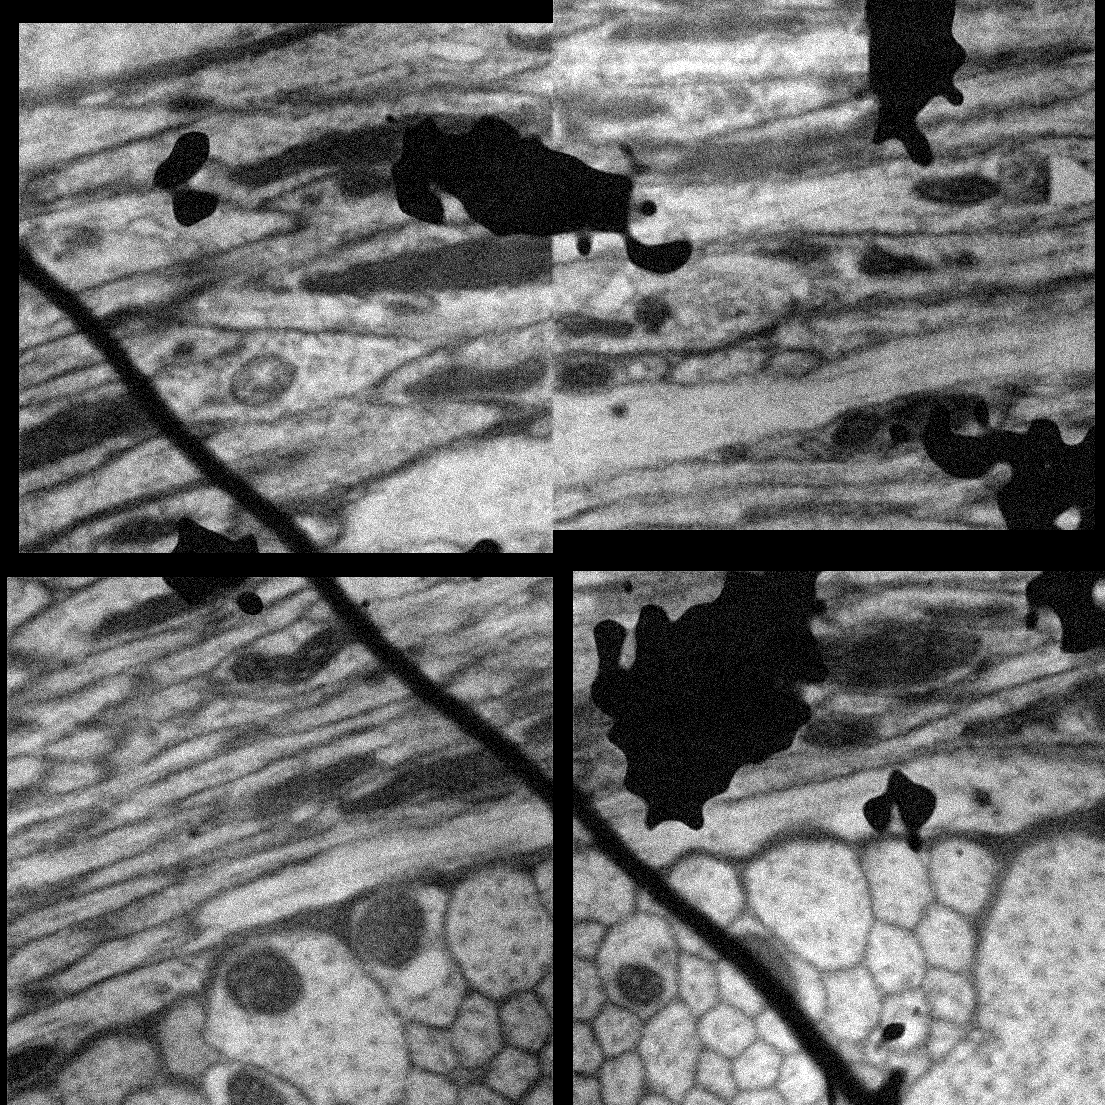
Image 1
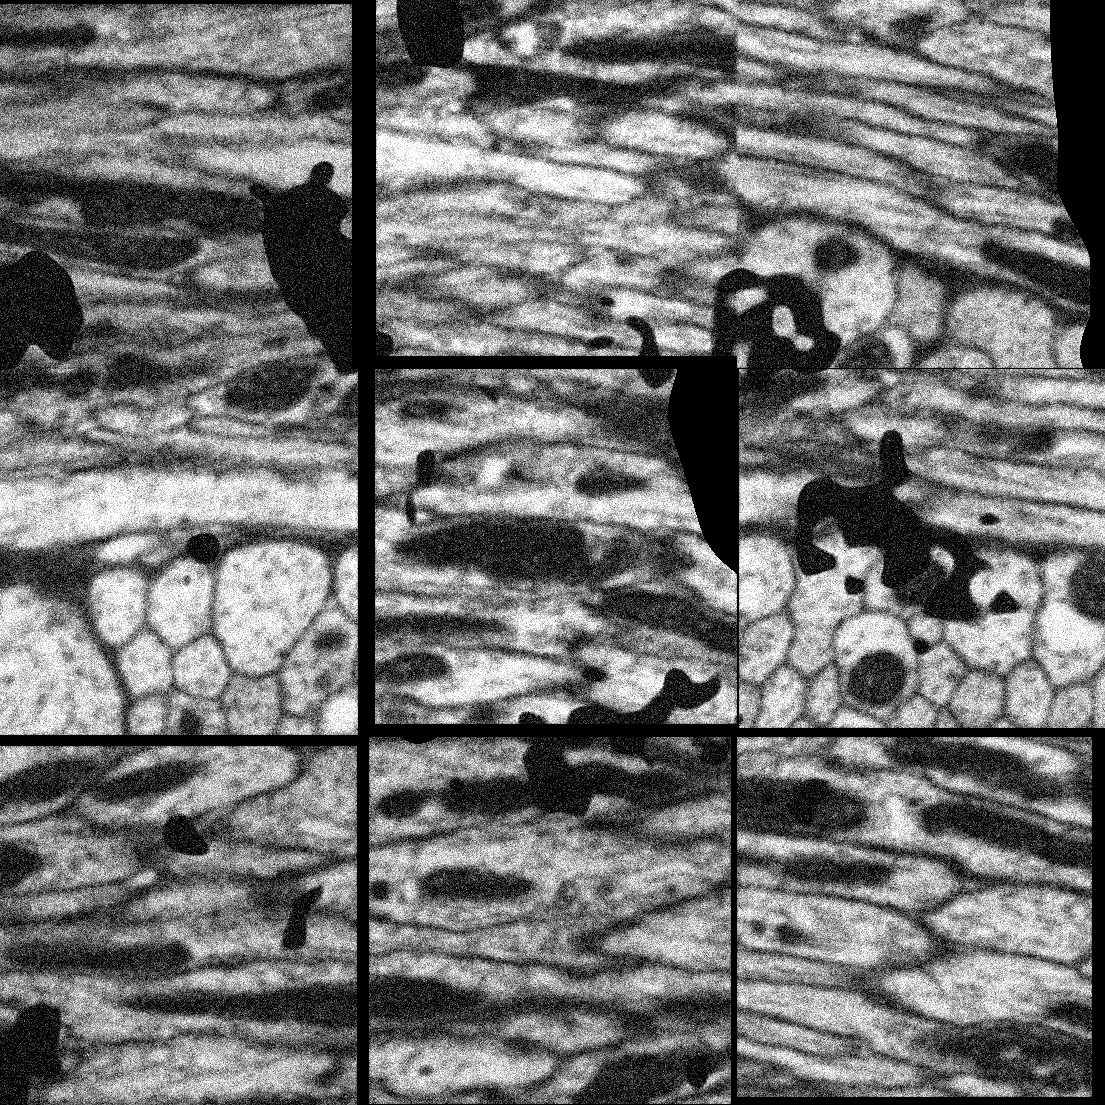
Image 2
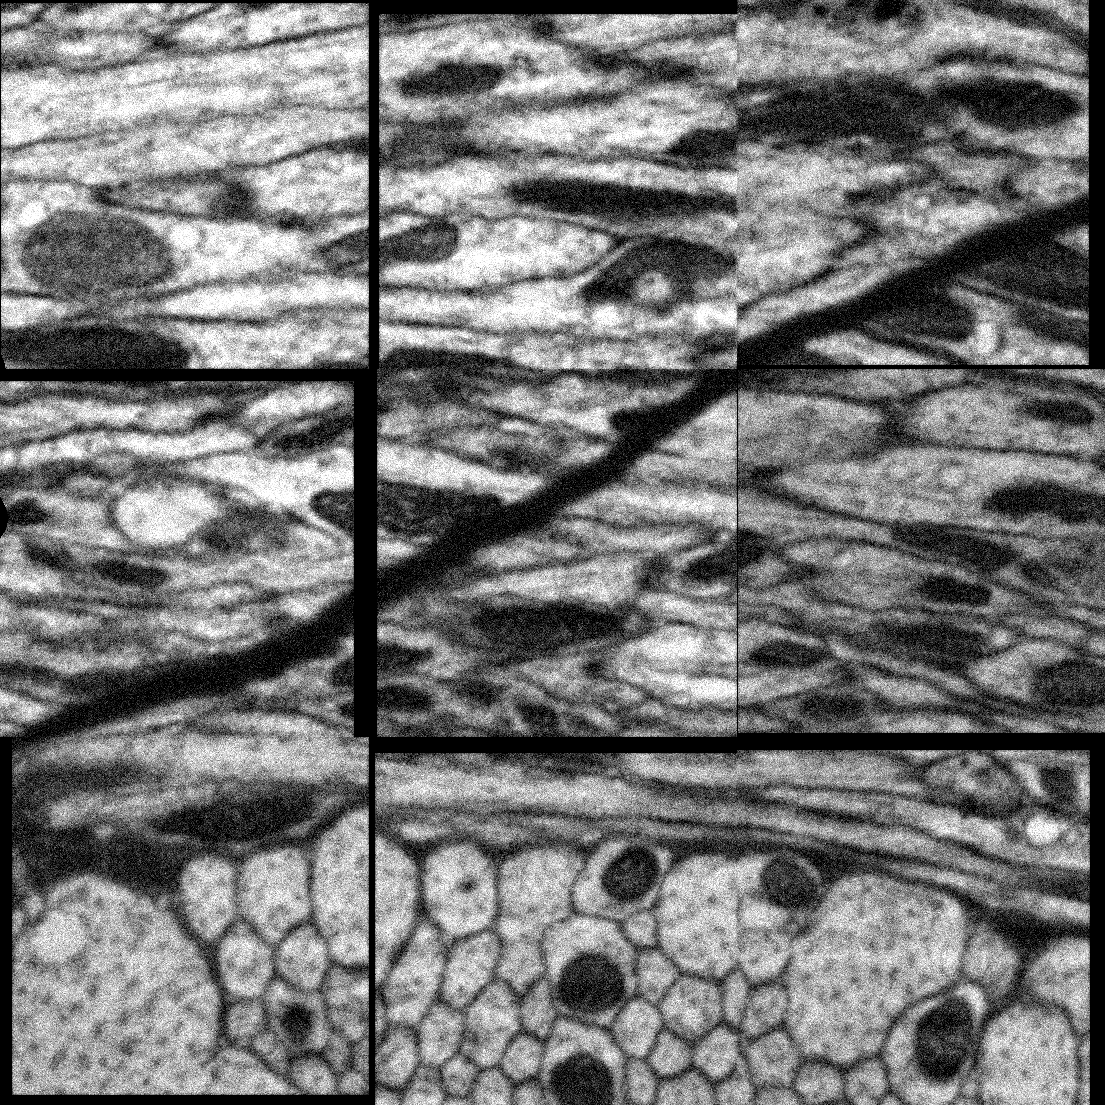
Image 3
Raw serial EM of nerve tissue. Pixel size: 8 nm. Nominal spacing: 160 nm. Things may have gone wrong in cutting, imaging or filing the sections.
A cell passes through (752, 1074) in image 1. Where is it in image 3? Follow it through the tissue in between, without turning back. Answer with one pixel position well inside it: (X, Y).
(490, 1094)

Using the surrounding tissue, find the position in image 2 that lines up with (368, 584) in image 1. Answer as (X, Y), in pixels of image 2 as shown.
(671, 194)

